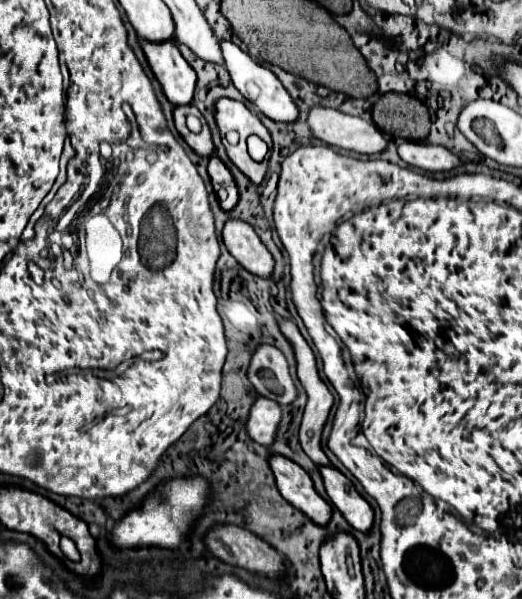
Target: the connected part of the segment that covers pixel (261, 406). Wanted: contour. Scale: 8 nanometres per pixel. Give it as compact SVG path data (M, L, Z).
M259 397L255 405L251 407L251 415L247 421L247 431L253 441L257 441L263 447L271 447L275 441L275 433L281 421L281 407L279 403Z

